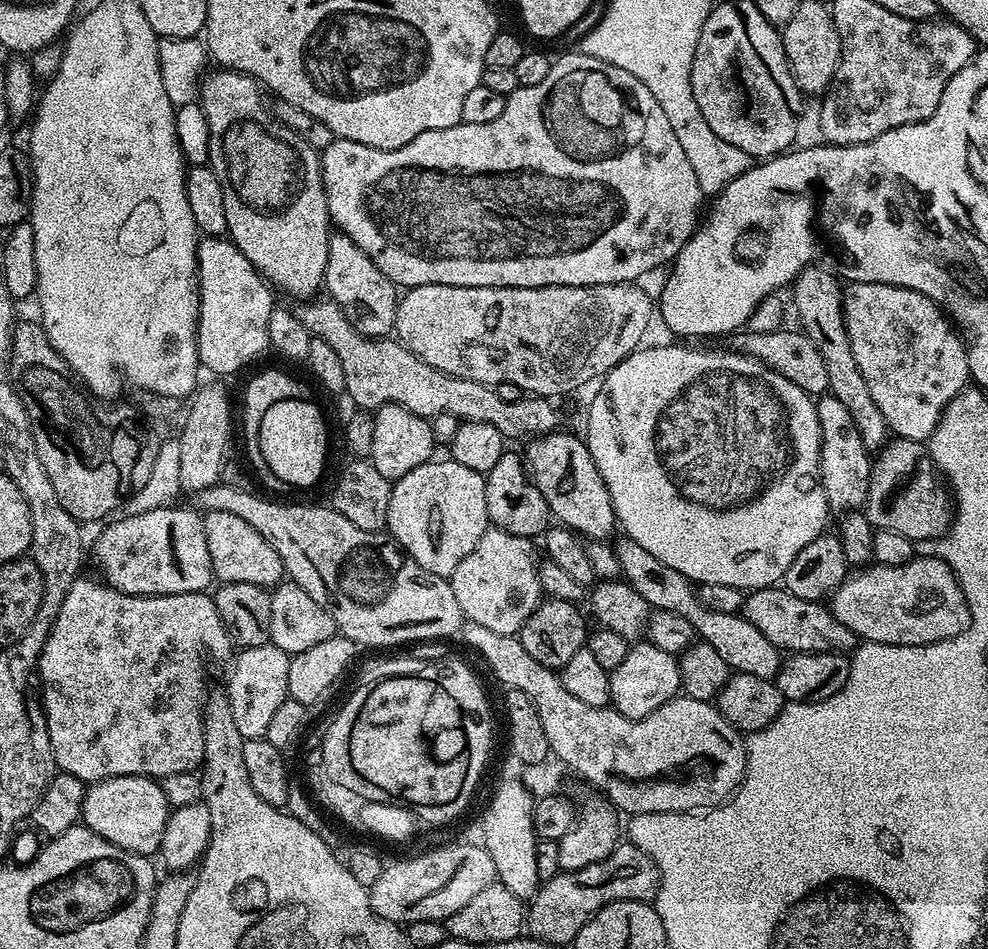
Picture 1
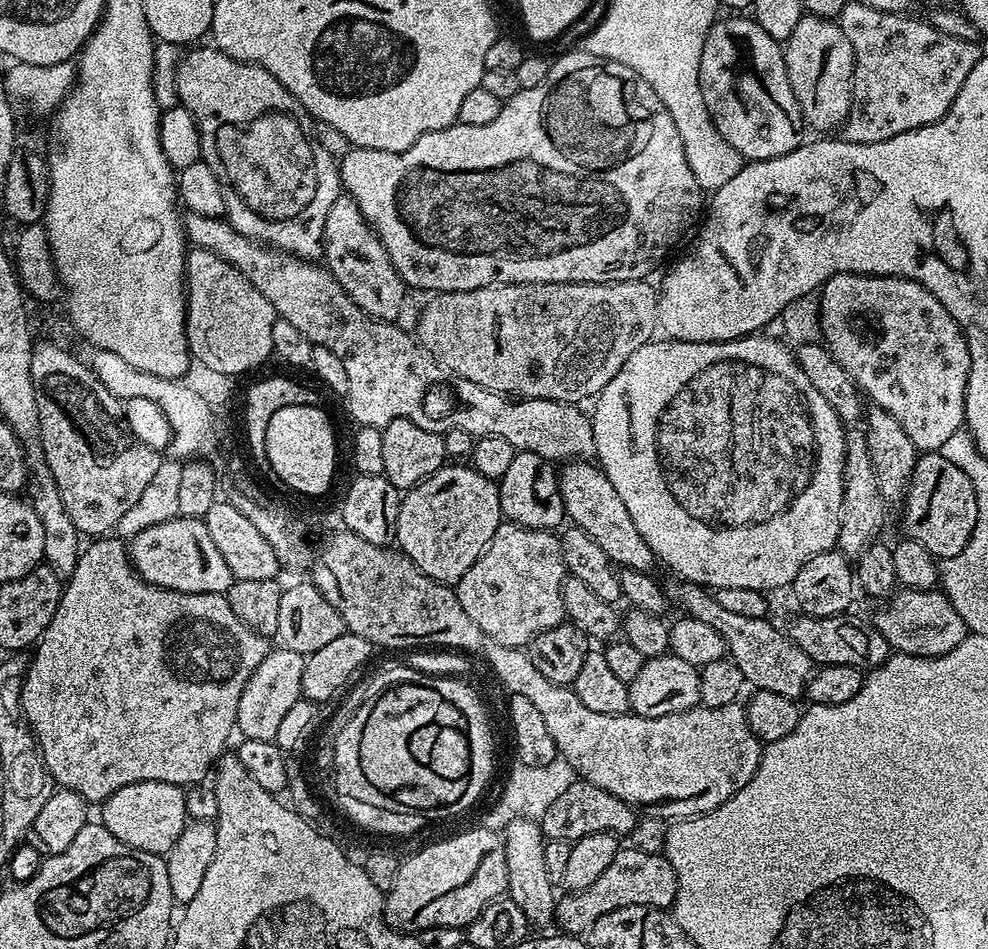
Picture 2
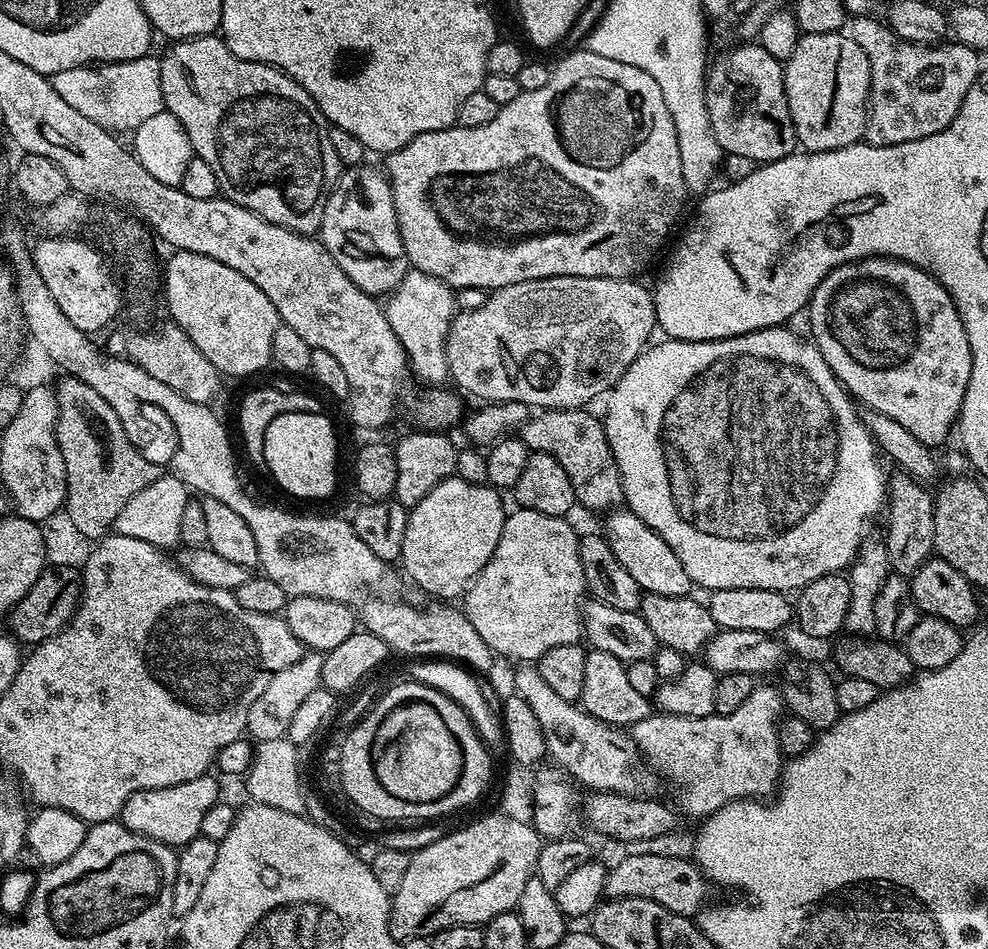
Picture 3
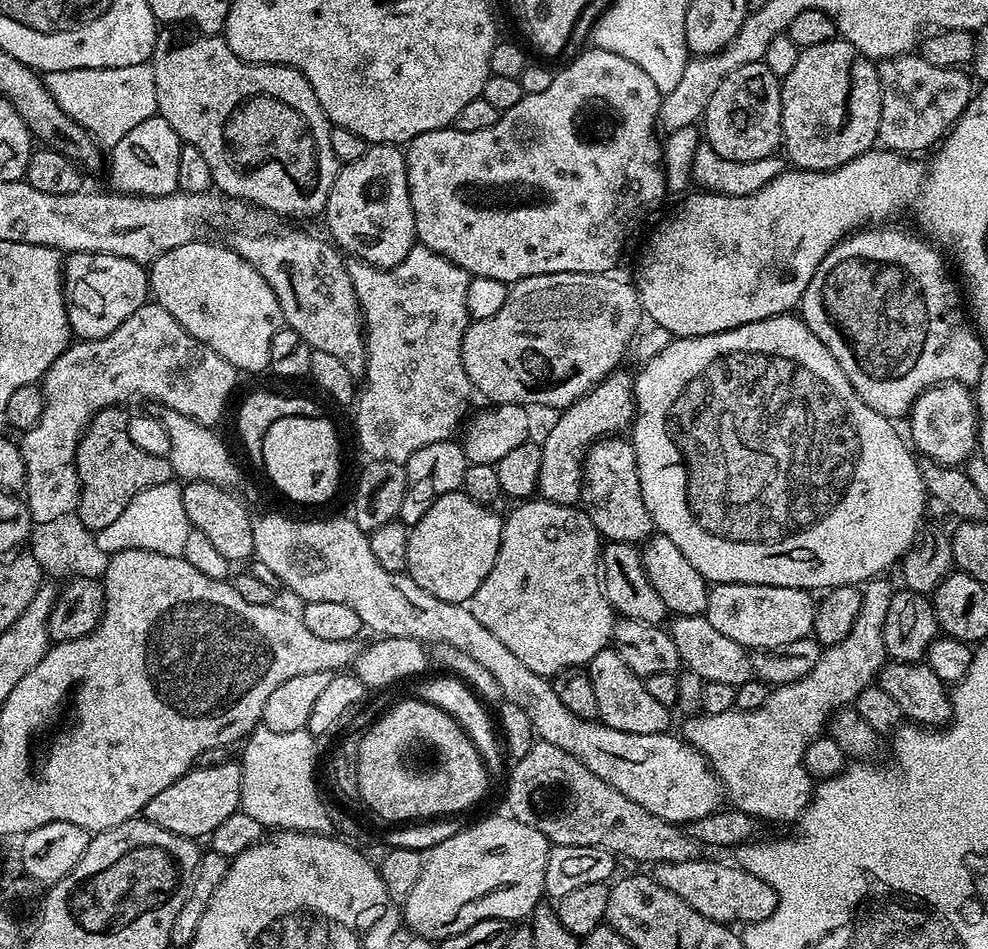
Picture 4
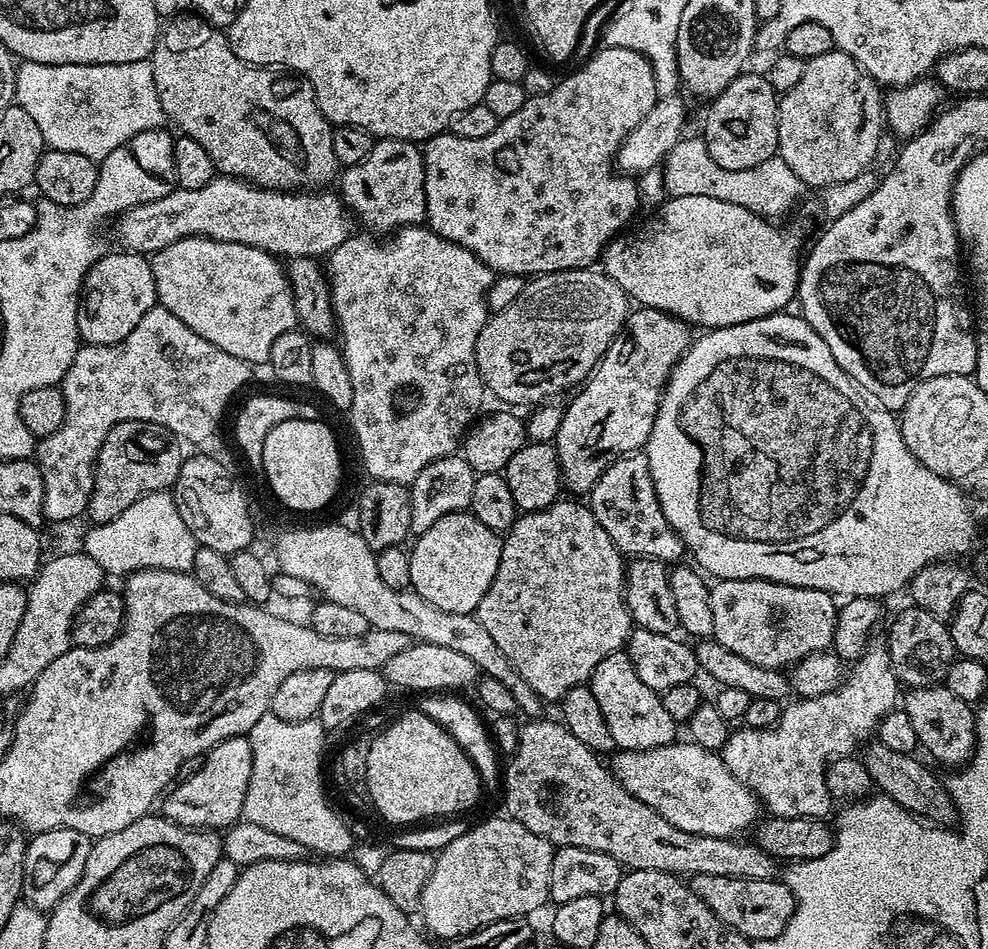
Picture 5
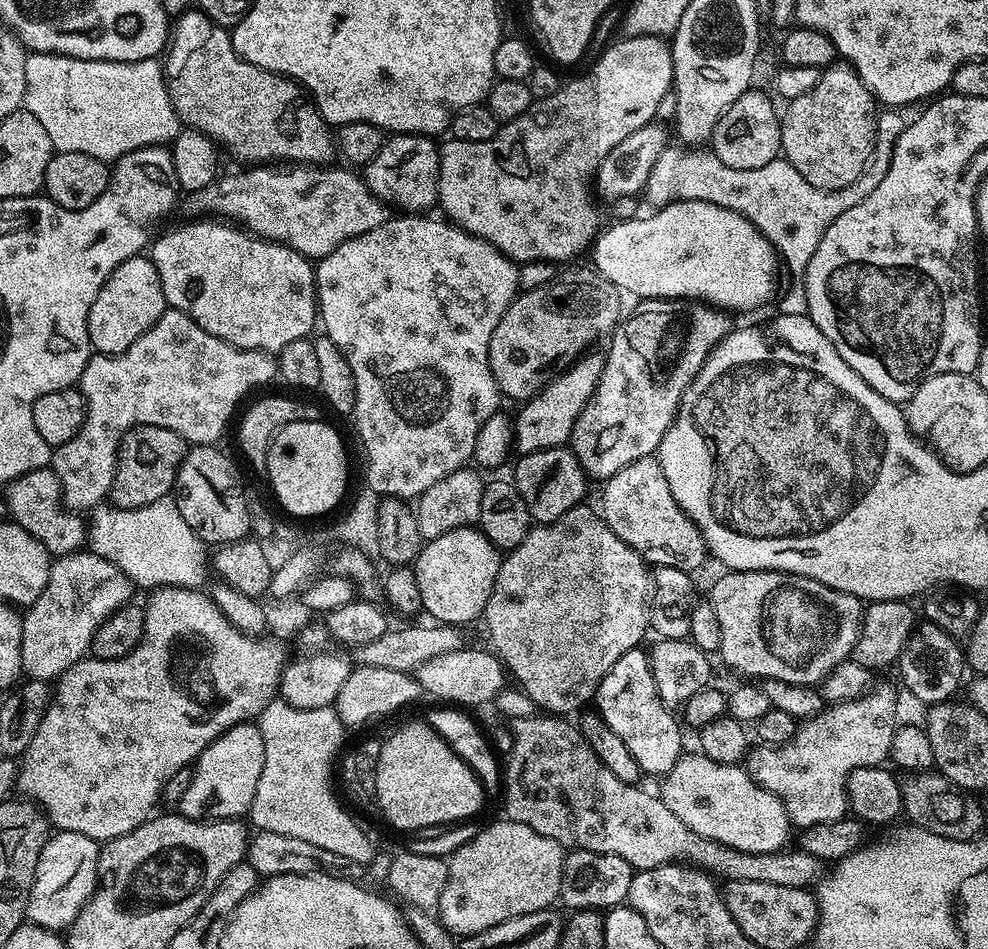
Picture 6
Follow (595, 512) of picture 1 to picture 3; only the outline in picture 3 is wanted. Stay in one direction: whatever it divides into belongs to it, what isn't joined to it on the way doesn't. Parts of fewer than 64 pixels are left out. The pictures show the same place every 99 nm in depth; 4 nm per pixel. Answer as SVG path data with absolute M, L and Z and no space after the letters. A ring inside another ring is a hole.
M626 506L611 509L607 516L608 521L602 529L603 535L614 550L618 562L622 562L622 566L630 570L634 582L638 582L641 593L666 594L666 598L678 598L693 591L694 585L690 574L686 574L686 566L682 566L678 554L674 554L674 550L666 546L666 538L662 538L662 534L650 530L650 526L646 526L646 522L642 522L642 518L638 518L638 514L634 514Z

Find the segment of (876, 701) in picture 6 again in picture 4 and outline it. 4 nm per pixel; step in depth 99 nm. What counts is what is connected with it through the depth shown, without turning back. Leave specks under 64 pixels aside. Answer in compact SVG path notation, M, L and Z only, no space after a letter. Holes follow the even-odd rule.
M873 578L863 585L862 607L858 610L858 618L854 620L850 634L846 634L842 642L827 645L821 651L818 662L809 676L796 684L773 687L766 702L762 702L758 710L733 710L713 716L701 714L683 721L683 739L708 761L709 768L715 772L716 779L720 782L727 803L733 809L744 811L760 820L762 818L792 822L804 813L804 809L812 801L814 780L804 765L808 744L825 731L826 725L835 713L842 708L855 705L858 694L877 683L880 670L886 663L888 651L882 642L882 626L886 626L886 610L890 607L894 585L884 579L888 578Z

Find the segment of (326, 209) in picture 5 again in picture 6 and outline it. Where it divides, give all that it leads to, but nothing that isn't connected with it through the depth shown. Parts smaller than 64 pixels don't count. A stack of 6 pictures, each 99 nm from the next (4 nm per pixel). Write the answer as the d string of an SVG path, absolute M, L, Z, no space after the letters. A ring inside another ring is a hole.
M268 162L263 166L248 166L245 172L240 172L237 176L224 176L221 175L210 186L206 186L198 194L198 200L204 208L209 208L209 213L215 214L220 218L227 218L229 221L237 222L242 225L247 231L267 240L275 240L278 244L285 244L294 250L298 250L302 255L307 256L309 260L318 262L326 254L333 252L338 246L342 246L342 242L346 242L350 238L354 238L358 234L362 234L366 230L374 230L374 226L382 226L390 219L390 208L385 201L381 200L365 186L363 179L359 175L356 176L347 167L344 168L328 168L332 166L317 166L314 164L302 164L299 162Z

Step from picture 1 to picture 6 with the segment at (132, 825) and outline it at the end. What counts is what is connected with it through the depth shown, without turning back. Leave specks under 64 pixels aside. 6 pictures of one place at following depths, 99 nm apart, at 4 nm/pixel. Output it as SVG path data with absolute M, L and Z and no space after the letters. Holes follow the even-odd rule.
M241 722L226 729L196 757L191 769L192 777L189 784L184 786L178 805L179 815L191 820L231 820L247 817L252 810L254 790L258 790L258 778L262 778L262 766L265 762L266 746L255 723Z

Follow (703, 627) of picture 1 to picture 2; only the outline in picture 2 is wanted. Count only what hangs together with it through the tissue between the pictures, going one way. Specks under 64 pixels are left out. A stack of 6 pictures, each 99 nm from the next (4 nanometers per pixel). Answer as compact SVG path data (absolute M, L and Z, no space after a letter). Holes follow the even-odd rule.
M672 578L669 584L665 583L663 585L663 589L665 596L668 597L673 605L681 604L685 608L683 611L687 615L692 616L698 622L706 622L706 626L714 626L714 630L718 630L718 634L722 634L727 655L736 663L738 670L742 670L745 681L753 689L770 690L774 694L782 694L783 696L791 696L793 698L800 698L800 696L803 697L805 695L808 678L814 671L812 659L781 629L779 632L771 624L771 619L763 616L746 618L746 614L734 614L731 610L722 610L722 606L718 606L715 595L709 589L702 584L691 584L689 580Z

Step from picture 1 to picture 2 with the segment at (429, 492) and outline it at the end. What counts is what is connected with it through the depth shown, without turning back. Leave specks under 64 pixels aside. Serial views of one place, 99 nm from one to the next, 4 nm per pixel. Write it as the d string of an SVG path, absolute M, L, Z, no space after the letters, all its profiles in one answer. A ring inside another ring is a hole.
M452 462L403 493L395 543L426 575L452 586L474 566L501 522L497 481L487 480L471 466Z

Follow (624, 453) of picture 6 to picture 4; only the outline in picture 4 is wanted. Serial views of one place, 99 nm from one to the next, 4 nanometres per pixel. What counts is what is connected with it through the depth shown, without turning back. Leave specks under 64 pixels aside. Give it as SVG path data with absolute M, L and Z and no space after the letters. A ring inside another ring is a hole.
M624 371L613 372L597 388L591 388L586 403L569 404L557 415L560 417L553 422L548 437L540 444L542 466L538 470L538 492L543 499L554 504L575 505L580 500L584 485L584 453L590 441L623 433L620 431L629 427L630 405L634 400L634 376L631 371Z

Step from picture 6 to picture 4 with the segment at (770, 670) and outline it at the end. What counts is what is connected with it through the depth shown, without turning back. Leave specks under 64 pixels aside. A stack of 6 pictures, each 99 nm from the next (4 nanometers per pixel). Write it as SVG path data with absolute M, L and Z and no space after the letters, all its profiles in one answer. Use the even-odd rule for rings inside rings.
M712 584L708 589L707 617L726 638L734 638L745 650L779 650L789 644L813 635L812 627L816 617L817 601L813 593L802 588L783 588L765 584Z

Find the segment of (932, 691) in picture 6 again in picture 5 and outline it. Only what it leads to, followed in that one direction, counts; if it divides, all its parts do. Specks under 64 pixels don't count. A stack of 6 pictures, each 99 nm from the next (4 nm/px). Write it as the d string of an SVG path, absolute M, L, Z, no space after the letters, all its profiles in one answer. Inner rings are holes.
M907 606L892 620L886 643L896 667L896 679L901 685L913 688L931 688L948 675L948 668L958 653L952 641L951 627L934 614L915 606Z

